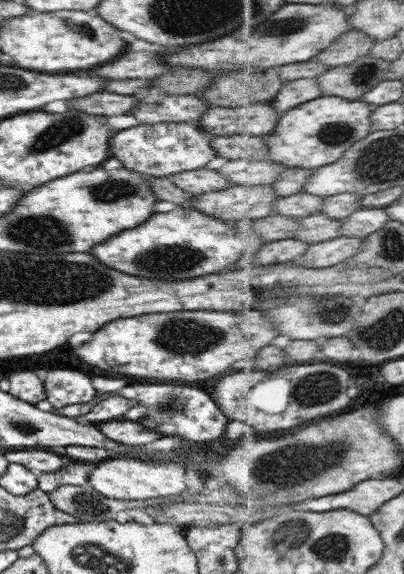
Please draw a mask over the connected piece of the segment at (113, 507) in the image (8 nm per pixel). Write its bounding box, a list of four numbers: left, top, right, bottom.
[47,483,137,522]

